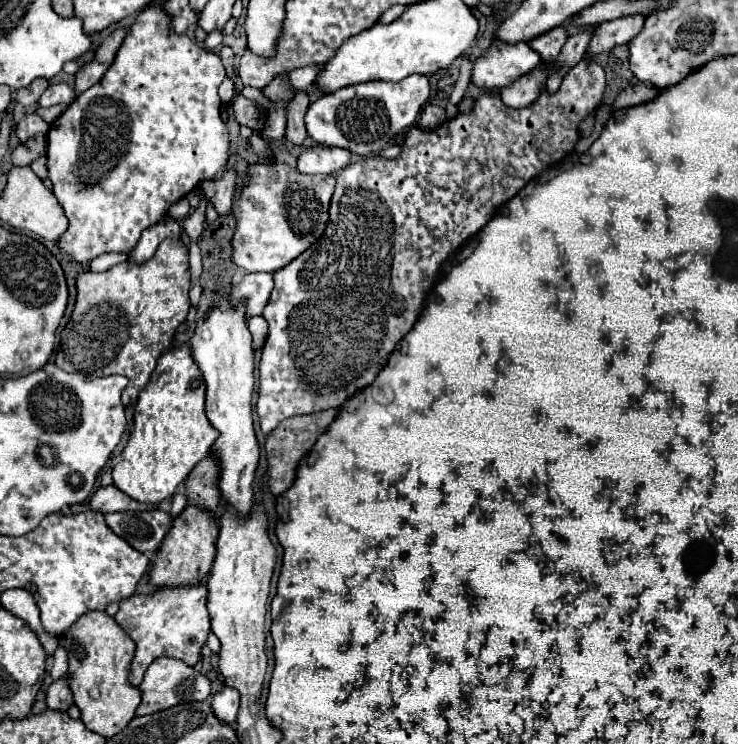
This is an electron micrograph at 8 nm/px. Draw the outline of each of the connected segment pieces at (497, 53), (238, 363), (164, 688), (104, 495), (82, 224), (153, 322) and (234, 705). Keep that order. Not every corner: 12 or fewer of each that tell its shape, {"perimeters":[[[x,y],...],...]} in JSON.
{"perimeters":[[[493,43],[471,81],[503,89],[541,65],[527,43]],[[247,303],[211,307],[191,337],[219,431],[223,505],[245,515],[259,463]],[[171,657],[155,659],[137,715],[203,701],[211,681]],[[99,487],[91,509],[99,513],[147,511],[151,505],[117,487]],[[133,21],[47,133],[79,263],[229,157],[219,55]],[[189,263],[77,277],[57,367],[125,375],[137,403],[189,311]],[[223,687],[213,695],[213,711],[233,723],[239,711],[239,691]]]}

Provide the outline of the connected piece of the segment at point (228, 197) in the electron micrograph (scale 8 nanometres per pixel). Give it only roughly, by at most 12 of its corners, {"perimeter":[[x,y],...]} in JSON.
{"perimeter":[[235,167],[217,179],[199,185],[219,215],[231,211]]}

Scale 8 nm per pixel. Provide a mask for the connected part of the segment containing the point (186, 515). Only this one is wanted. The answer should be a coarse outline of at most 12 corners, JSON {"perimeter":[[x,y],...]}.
{"perimeter":[[187,505],[163,539],[151,583],[203,581],[219,521]]}

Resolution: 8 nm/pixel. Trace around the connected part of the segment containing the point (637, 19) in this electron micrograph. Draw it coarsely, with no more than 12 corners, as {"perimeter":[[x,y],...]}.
{"perimeter":[[629,15],[599,25],[585,61],[629,43],[645,23]]}

